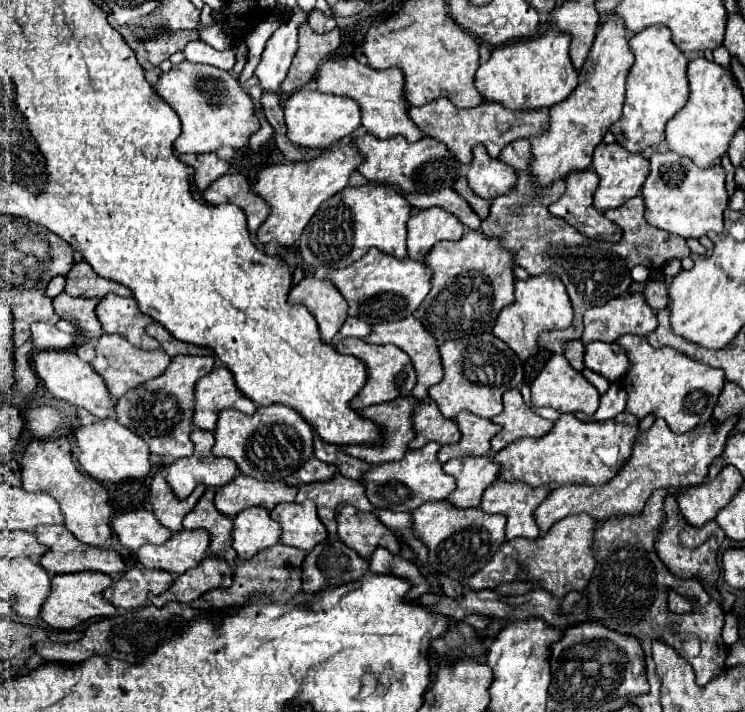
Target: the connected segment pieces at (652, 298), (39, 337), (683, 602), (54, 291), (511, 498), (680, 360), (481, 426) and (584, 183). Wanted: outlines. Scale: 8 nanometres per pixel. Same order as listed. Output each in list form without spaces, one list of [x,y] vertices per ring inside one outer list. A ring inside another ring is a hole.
[[[647,281],[645,287],[645,299],[651,305],[651,309],[659,311],[669,305],[669,295],[667,295],[667,285],[663,281]]]
[[[33,323],[33,351],[67,351],[73,349],[75,337],[61,333],[55,325]]]
[[[669,591],[669,611],[671,613],[691,613],[693,611],[693,601],[689,599],[689,597],[683,597],[683,595],[679,595],[677,591],[673,593],[673,591]],[[671,609],[675,609],[675,611],[671,611]]]
[[[57,275],[57,277],[53,277],[51,281],[49,281],[49,285],[47,285],[47,297],[57,297],[61,291],[65,289],[65,275]]]
[[[497,479],[483,495],[481,501],[481,509],[485,509],[487,513],[503,513],[507,517],[507,539],[515,539],[515,537],[537,537],[539,525],[535,521],[535,509],[541,505],[541,501],[551,493],[551,485],[541,485],[537,489],[533,489],[531,485],[523,483],[523,481],[505,481],[505,479]]]
[[[625,335],[619,337],[617,343],[625,347],[631,361],[629,375],[623,379],[623,389],[629,395],[625,411],[637,415],[639,419],[653,413],[655,417],[663,417],[673,431],[681,433],[713,417],[713,407],[717,405],[725,383],[725,373],[721,369],[689,359],[685,353],[679,353],[673,347],[653,349],[645,337]]]
[[[461,411],[457,415],[457,425],[461,429],[461,441],[457,445],[443,445],[437,453],[439,461],[445,463],[455,457],[471,457],[471,455],[487,455],[491,449],[491,439],[501,431],[501,425],[491,419],[481,419],[471,411]]]
[[[585,169],[585,171],[577,171],[577,173],[569,173],[565,177],[565,193],[561,195],[561,199],[557,199],[555,203],[549,205],[549,211],[551,215],[555,217],[563,217],[569,225],[573,225],[575,229],[579,229],[581,233],[585,233],[587,237],[591,239],[599,239],[599,241],[619,241],[621,239],[621,227],[613,221],[609,221],[601,211],[597,211],[593,207],[593,193],[599,185],[599,175],[591,169]]]

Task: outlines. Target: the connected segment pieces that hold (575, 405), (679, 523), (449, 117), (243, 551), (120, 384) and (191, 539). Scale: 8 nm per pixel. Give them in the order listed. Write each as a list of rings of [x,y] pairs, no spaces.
[[[553,355],[531,383],[531,403],[537,407],[553,407],[561,413],[583,411],[593,415],[599,407],[599,391],[579,371],[575,371],[563,355]]]
[[[665,495],[663,511],[665,511],[665,523],[661,525],[661,531],[657,533],[657,539],[655,539],[655,551],[661,557],[661,561],[683,579],[703,579],[717,587],[717,577],[719,577],[717,551],[721,541],[725,539],[723,529],[715,521],[707,521],[701,527],[689,525],[681,515],[673,495]]]
[[[441,97],[421,107],[409,107],[409,115],[417,123],[417,127],[423,129],[425,135],[443,141],[461,163],[473,161],[473,147],[477,143],[483,143],[491,157],[499,157],[501,149],[511,141],[545,135],[549,127],[549,109],[511,111],[495,101],[485,101],[475,109],[459,109],[447,97]]]
[[[249,507],[235,517],[233,529],[233,549],[239,559],[249,559],[259,551],[279,543],[281,527],[275,523],[267,509]]]
[[[113,333],[113,335],[103,335],[97,345],[95,345],[95,351],[97,351],[97,357],[93,359],[93,367],[95,371],[105,379],[113,399],[119,399],[123,397],[129,389],[153,379],[153,377],[159,377],[171,363],[171,357],[163,351],[163,349],[153,349],[153,351],[145,351],[145,349],[137,349],[133,345],[129,345],[129,341],[119,335],[119,333]]]
[[[205,529],[179,531],[163,545],[143,545],[135,555],[147,569],[161,569],[181,575],[205,559],[209,541],[211,535]]]

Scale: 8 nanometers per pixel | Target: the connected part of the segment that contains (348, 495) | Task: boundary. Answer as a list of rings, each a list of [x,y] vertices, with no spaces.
[[[339,471],[329,481],[305,483],[299,487],[297,501],[311,499],[317,505],[319,519],[329,531],[329,539],[335,537],[335,509],[339,505],[353,505],[361,511],[373,511],[373,505],[365,497],[365,487],[359,481],[343,477]]]

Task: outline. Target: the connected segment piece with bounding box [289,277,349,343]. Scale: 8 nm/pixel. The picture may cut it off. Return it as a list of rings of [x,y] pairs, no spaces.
[[[305,277],[301,283],[297,283],[289,293],[291,303],[303,303],[309,307],[309,311],[315,315],[321,339],[331,343],[333,337],[339,333],[341,325],[347,319],[347,301],[341,293],[337,293],[337,287],[333,281],[317,279],[317,277]]]

